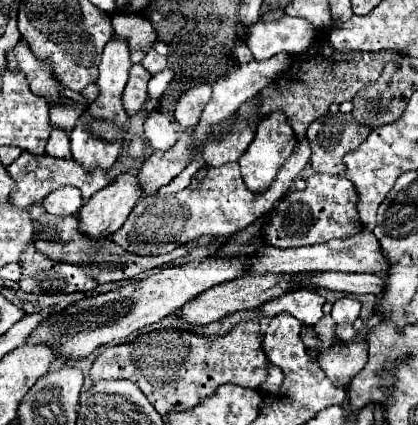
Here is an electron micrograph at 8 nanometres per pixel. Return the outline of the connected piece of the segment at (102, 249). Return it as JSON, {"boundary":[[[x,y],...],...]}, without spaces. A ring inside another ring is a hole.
{"boundary":[[[32,205],[30,215],[32,215],[32,225],[34,225],[34,247],[42,255],[48,255],[48,259],[60,259],[60,263],[76,263],[76,267],[84,267],[84,271],[88,271],[88,275],[92,275],[96,279],[96,283],[132,279],[146,269],[154,269],[164,263],[172,263],[180,255],[188,253],[186,247],[176,247],[174,251],[170,251],[166,255],[156,255],[156,257],[132,255],[132,253],[126,253],[112,239],[88,239],[88,235],[80,233],[80,229],[78,229],[78,225],[80,225],[78,215],[58,217],[58,215],[44,211],[42,205]]]}

